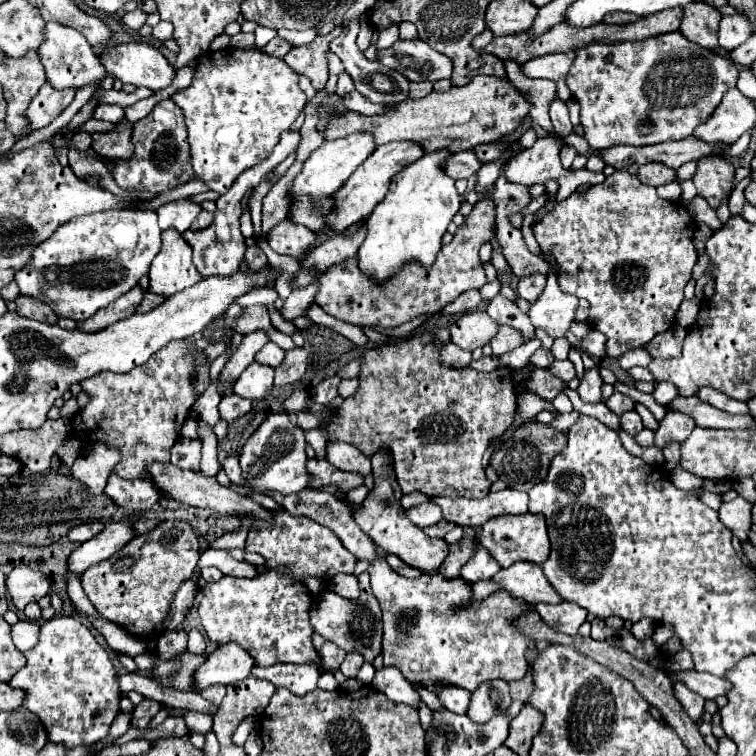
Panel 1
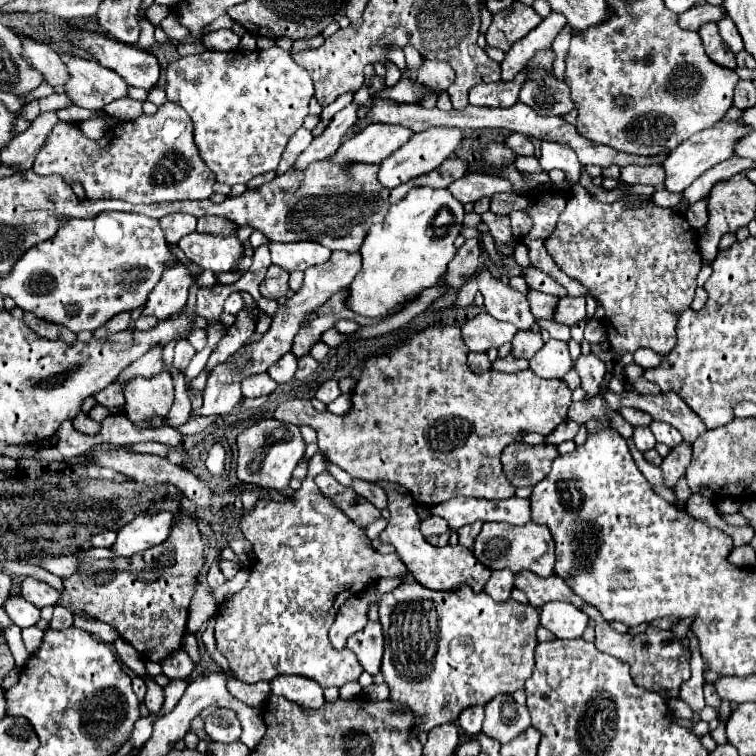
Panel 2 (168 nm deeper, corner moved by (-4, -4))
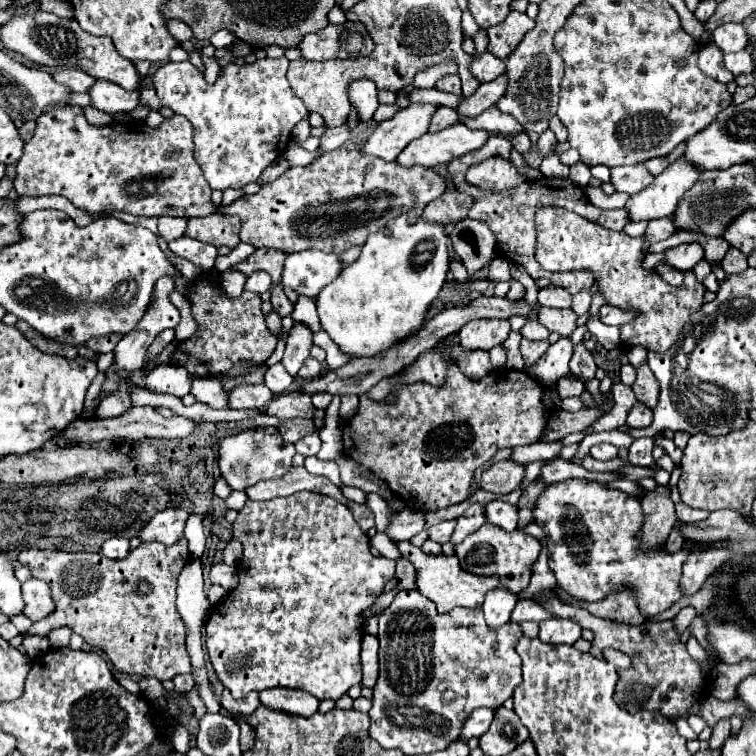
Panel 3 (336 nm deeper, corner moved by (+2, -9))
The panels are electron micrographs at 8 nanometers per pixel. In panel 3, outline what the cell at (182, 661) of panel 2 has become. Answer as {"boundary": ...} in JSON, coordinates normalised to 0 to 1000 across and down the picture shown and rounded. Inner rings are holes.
{"boundary":[[[237,892],[229,897],[231,915],[250,915],[255,910],[255,894],[253,892]]]}

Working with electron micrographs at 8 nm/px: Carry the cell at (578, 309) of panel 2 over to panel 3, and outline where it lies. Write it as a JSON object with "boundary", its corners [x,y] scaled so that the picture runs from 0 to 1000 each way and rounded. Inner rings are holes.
{"boundary":[[[766,386],[763,392],[758,392],[758,402],[755,402],[755,410],[763,415],[763,418],[771,418],[782,405],[782,389],[779,386]]]}

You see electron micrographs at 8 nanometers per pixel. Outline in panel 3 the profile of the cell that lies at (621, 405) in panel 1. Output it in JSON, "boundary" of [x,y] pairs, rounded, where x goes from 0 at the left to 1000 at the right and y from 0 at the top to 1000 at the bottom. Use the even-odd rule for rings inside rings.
{"boundary":[[[843,534],[829,548],[829,563],[835,566],[853,566],[864,556],[864,545],[853,534]]]}

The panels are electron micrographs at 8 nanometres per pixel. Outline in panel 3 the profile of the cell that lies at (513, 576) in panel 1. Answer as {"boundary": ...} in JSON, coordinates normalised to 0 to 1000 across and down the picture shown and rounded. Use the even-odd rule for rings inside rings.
{"boundary":[[[731,783],[726,794],[718,794],[713,799],[737,817],[753,817],[763,823],[769,831],[779,831],[787,839],[784,854],[779,860],[784,868],[798,870],[798,857],[813,857],[813,860],[827,862],[835,870],[835,884],[819,889],[819,902],[816,902],[816,915],[813,915],[816,931],[821,931],[821,937],[832,937],[832,942],[874,939],[877,947],[893,955],[898,971],[909,976],[906,966],[914,966],[909,960],[909,939],[914,937],[914,931],[930,923],[933,894],[925,889],[919,873],[909,865],[909,857],[898,847],[888,823],[858,825],[858,828],[813,825],[808,820],[779,812],[774,804],[745,796],[737,783]]]}

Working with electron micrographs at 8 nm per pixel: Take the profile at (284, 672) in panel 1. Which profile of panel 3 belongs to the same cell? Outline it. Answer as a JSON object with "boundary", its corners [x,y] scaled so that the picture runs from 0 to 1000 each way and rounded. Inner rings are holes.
{"boundary":[[[356,910],[343,918],[345,931],[366,937],[372,942],[388,942],[393,947],[411,947],[419,942],[422,926],[409,915],[393,915],[385,910]]]}

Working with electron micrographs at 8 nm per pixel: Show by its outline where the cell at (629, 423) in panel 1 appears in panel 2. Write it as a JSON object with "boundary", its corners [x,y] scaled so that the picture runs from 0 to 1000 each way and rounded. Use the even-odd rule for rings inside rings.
{"boundary":[[[840,565],[837,583],[840,583],[840,591],[843,591],[848,599],[853,599],[853,597],[864,594],[864,591],[866,591],[866,586],[869,586],[858,565]]]}

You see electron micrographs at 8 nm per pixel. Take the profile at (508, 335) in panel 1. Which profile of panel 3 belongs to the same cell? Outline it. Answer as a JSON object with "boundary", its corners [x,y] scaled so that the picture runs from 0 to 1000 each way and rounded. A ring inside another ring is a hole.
{"boundary":[[[692,447],[689,450],[689,468],[692,468],[692,476],[694,476],[694,484],[710,479],[710,474],[718,471],[718,466],[726,460],[726,452],[724,450],[700,450],[700,447]]]}

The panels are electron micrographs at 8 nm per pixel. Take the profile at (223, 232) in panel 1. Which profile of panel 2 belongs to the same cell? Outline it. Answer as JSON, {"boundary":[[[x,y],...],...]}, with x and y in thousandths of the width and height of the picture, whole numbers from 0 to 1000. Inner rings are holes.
{"boundary":[[[250,308],[234,321],[255,348],[279,358],[306,358],[311,345],[321,340],[321,324],[313,311],[258,311]]]}

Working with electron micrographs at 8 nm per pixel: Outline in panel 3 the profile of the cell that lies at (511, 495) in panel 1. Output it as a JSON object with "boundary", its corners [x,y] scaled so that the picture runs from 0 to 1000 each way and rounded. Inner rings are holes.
{"boundary":[[[652,661],[652,664],[642,667],[642,685],[644,685],[644,690],[665,698],[668,704],[679,704],[679,701],[684,701],[687,675],[679,667]]]}

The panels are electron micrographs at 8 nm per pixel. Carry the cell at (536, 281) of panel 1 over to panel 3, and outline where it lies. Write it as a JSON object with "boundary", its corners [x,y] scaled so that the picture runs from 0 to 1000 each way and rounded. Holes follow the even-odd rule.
{"boundary":[[[724,405],[713,410],[713,429],[718,429],[724,437],[737,439],[742,444],[753,444],[761,437],[761,423],[763,415],[758,410],[724,407]]]}

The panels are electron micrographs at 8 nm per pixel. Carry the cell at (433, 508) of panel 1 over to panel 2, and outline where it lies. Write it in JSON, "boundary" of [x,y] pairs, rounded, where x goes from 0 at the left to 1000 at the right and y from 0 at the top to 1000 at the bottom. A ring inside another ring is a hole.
{"boundary":[[[570,681],[570,684],[565,684],[562,689],[557,689],[557,705],[560,705],[562,710],[565,710],[565,708],[586,708],[586,705],[591,705],[591,702],[597,702],[597,697],[594,697],[591,689],[583,687],[583,684]]]}

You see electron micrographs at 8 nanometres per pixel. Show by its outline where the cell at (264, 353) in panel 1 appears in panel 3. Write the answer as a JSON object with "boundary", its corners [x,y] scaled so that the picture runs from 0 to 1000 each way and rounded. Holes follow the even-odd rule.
{"boundary":[[[361,481],[356,484],[356,489],[351,492],[351,508],[361,521],[372,521],[377,519],[388,505],[388,497],[374,487],[374,481]]]}

